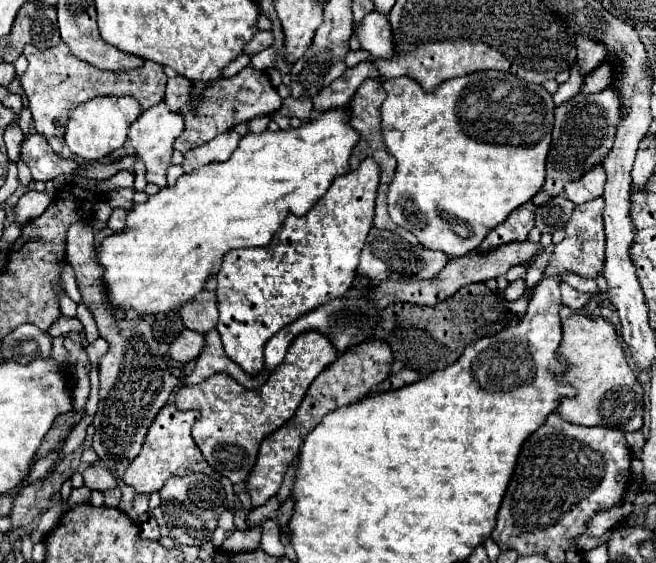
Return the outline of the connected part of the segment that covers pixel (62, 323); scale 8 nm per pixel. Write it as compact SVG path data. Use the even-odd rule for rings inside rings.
M60 316L60 320L56 320L52 326L50 326L50 330L48 330L48 334L50 336L66 336L68 332L82 332L82 324L78 322L78 318L66 318L66 316Z

